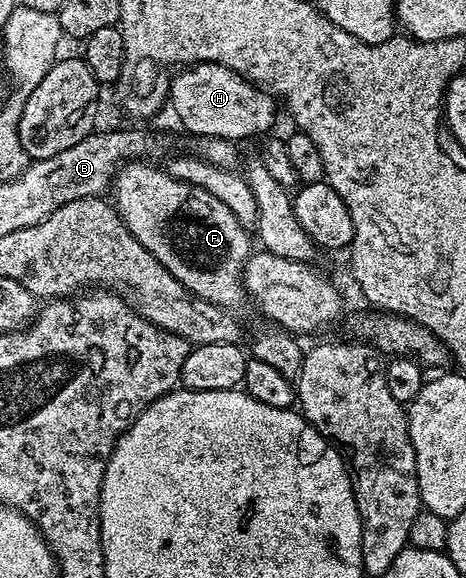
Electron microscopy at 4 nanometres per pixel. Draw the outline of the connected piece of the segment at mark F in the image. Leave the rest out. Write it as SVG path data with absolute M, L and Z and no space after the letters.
M145 160L124 163L111 186L112 201L131 236L197 297L236 311L236 306L247 298L243 271L251 253L250 231L211 192L175 180L168 169L149 165L153 164Z

